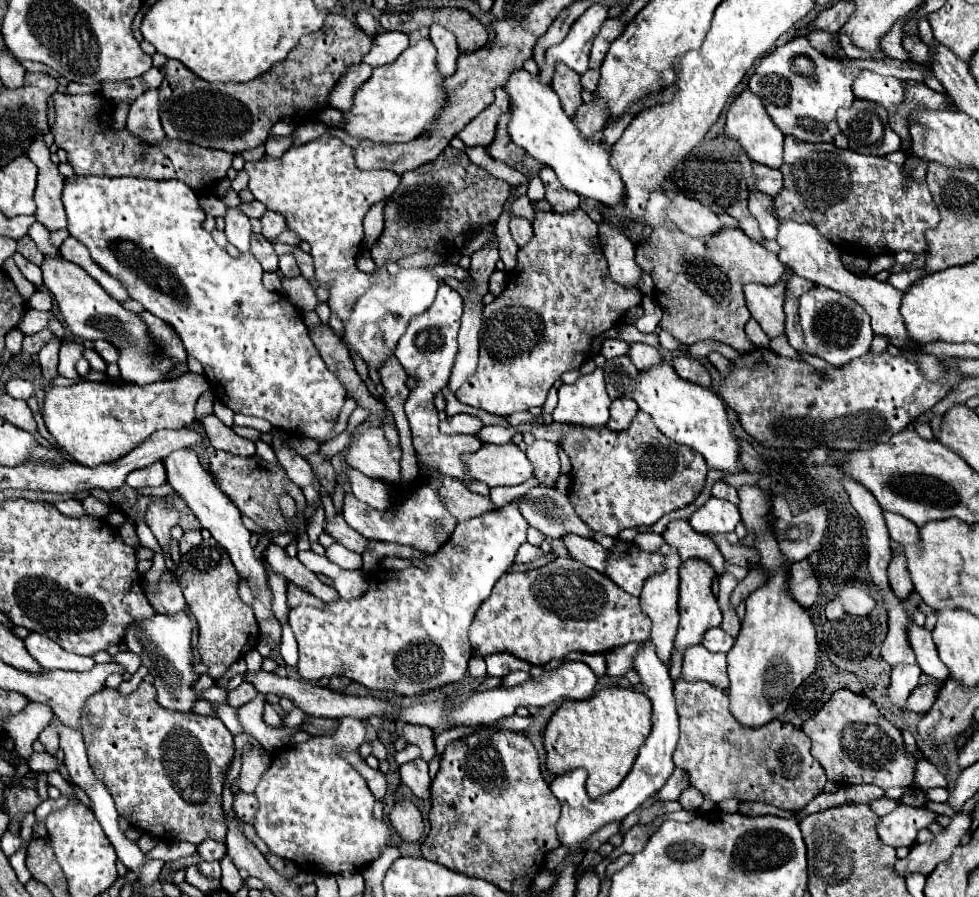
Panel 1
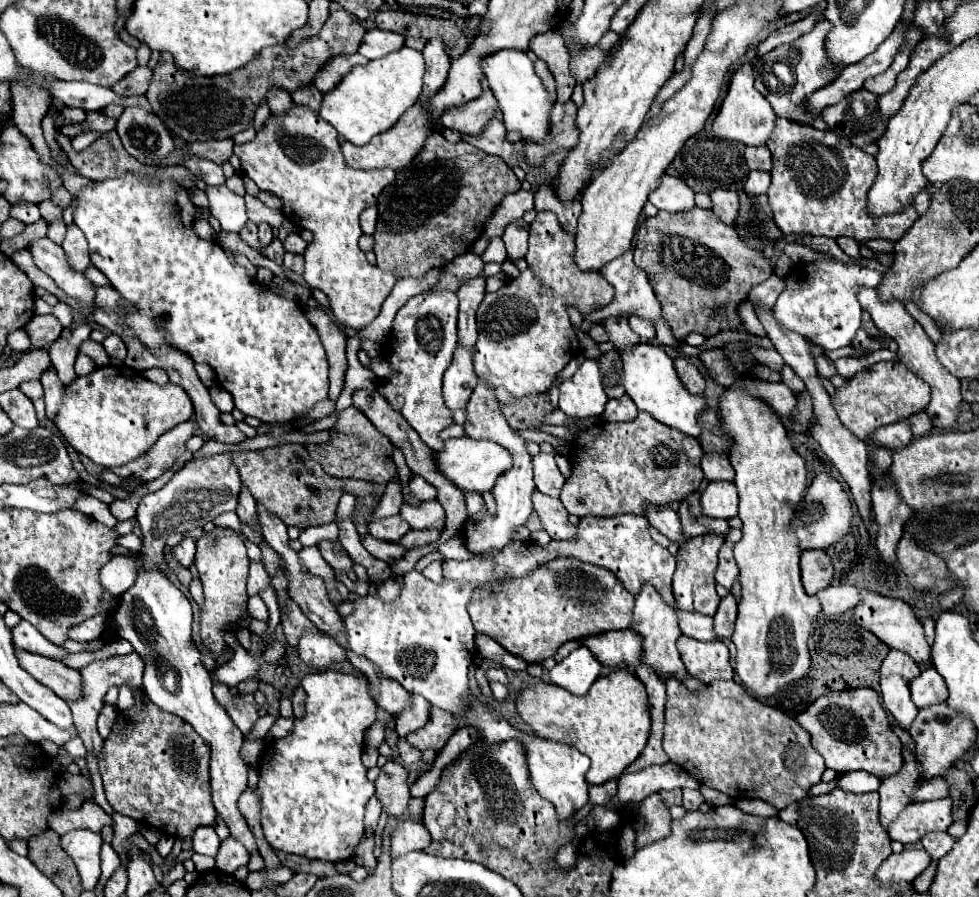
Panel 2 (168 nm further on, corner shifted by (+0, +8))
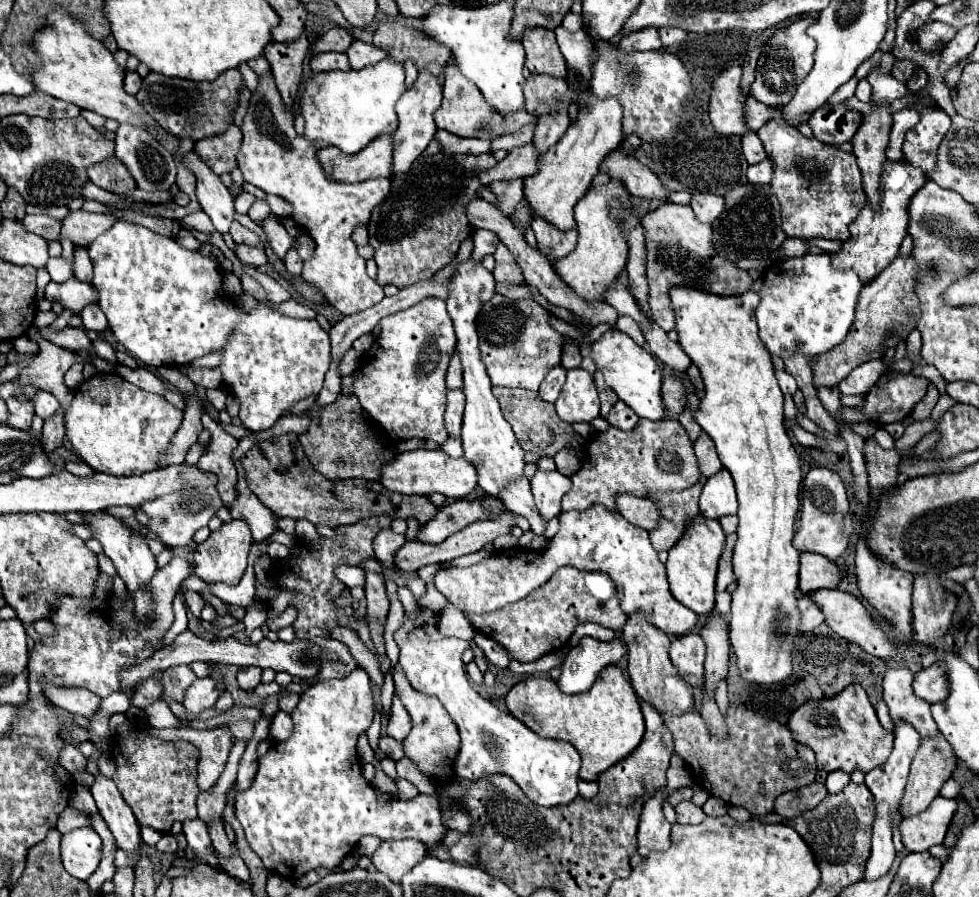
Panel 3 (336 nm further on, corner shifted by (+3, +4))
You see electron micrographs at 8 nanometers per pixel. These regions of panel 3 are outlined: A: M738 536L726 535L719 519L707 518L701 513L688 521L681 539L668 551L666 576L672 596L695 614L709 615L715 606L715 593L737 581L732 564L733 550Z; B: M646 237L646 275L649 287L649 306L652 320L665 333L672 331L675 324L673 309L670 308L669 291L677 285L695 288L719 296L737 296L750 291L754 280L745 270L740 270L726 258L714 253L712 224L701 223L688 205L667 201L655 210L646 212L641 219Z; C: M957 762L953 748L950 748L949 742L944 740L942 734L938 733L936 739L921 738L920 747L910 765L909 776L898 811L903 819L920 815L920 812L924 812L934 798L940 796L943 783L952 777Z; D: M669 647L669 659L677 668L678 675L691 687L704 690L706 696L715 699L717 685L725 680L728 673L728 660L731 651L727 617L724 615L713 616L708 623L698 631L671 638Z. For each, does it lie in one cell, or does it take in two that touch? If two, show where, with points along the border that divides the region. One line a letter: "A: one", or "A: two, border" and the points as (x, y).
A: two, border (726, 535), (723, 549), (717, 562), (715, 574), (716, 591)
B: one
C: one
D: two, border (698, 631), (705, 647), (703, 688)

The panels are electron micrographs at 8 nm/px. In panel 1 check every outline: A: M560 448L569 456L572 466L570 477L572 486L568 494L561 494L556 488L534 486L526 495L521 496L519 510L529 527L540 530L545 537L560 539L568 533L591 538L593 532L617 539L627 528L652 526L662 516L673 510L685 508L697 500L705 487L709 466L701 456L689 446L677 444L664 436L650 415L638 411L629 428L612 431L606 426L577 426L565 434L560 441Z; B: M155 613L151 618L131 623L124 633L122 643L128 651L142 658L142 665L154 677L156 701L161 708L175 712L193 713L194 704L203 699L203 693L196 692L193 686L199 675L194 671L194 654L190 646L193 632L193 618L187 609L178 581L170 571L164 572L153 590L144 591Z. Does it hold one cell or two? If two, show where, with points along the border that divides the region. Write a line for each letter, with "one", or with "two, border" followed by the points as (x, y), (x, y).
A: two, border (567, 494), (569, 503), (575, 513), (593, 531)
B: two, border (186, 609), (180, 610), (175, 614), (155, 613)

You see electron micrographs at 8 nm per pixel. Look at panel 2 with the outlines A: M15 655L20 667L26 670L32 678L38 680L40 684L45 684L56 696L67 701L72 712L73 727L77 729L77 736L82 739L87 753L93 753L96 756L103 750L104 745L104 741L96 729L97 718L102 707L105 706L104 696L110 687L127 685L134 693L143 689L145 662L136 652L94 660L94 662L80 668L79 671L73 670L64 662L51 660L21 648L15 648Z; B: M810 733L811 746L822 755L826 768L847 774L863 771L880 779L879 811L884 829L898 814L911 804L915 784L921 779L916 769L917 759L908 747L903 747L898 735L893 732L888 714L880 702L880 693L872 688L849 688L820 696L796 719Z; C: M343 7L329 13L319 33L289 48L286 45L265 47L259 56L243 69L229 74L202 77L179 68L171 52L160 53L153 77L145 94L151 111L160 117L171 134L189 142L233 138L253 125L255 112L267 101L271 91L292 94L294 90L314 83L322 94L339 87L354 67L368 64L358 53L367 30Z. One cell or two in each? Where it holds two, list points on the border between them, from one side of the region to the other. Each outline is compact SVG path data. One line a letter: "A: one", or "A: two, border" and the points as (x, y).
A: two, border (79, 671), (80, 695), (76, 699), (69, 699), (67, 701)
B: two, border (903, 747), (901, 749), (901, 767), (895, 774), (881, 780)
C: two, border (357, 53), (334, 55), (317, 72), (313, 82)

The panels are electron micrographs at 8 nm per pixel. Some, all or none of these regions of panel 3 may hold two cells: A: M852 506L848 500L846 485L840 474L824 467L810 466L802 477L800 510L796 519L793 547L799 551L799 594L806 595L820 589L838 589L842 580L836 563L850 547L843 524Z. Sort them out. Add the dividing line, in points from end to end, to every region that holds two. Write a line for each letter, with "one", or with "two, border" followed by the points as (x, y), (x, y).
A: two, border (800, 553), (802, 551), (820, 553), (835, 561)

